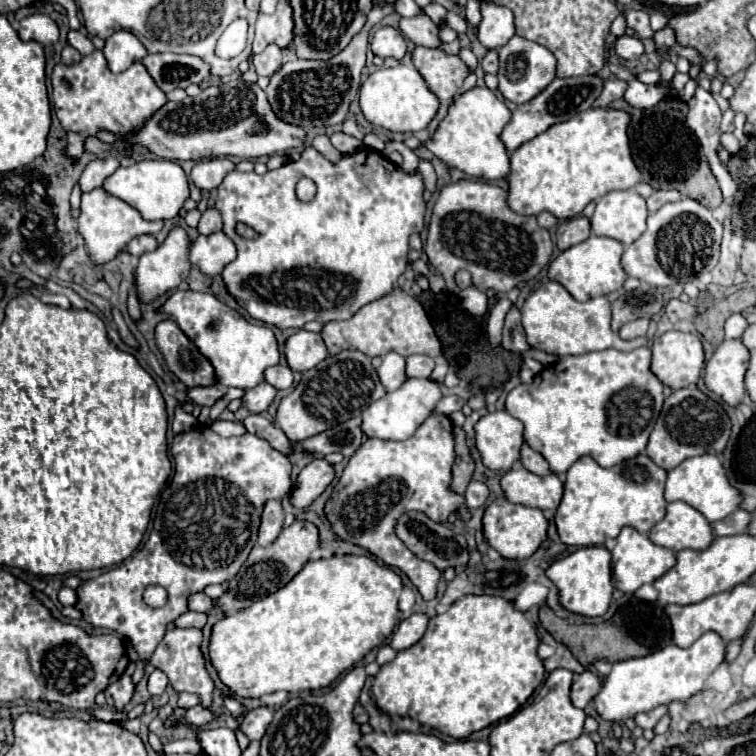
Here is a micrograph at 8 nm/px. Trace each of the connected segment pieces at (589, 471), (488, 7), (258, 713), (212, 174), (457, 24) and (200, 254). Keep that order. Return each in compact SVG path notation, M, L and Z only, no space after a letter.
M639 454L613 468L601 468L589 456L579 458L567 470L563 500L555 514L561 540L567 546L599 546L607 538L617 538L625 526L649 532L661 518L665 518L665 480L667 472L647 454Z
M481 2L481 26L477 32L479 42L489 50L499 50L515 36L515 24L513 24L513 12L509 8Z
M265 706L255 708L255 710L249 710L247 716L243 718L241 730L249 740L261 740L271 720L273 720L273 710L265 708Z
M207 158L193 166L191 180L199 190L213 190L221 184L223 176L235 168L229 158Z
M447 12L445 24L447 24L449 28L453 28L457 34L463 34L463 32L467 30L467 22L465 22L461 16L457 16L455 12Z
M223 232L217 234L199 234L191 246L191 262L207 276L221 274L223 268L237 258L237 248L231 238L225 238Z

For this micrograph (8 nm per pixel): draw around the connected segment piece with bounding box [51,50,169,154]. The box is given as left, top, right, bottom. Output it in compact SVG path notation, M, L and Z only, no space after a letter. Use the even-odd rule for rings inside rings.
M101 50L85 56L79 64L67 66L57 64L51 74L53 84L53 104L55 114L65 128L65 132L85 134L85 152L101 154L111 150L123 150L125 146L105 146L97 138L97 130L113 130L113 134L129 134L129 130L137 130L149 114L155 114L169 98L167 94L153 82L151 74L145 70L141 62L135 62L121 74L113 74L105 62ZM65 80L69 88L65 86Z

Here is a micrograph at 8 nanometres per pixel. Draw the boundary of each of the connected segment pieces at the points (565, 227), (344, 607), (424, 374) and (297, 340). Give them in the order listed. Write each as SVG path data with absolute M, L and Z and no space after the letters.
M585 216L565 220L557 226L557 246L567 250L579 242L585 242L591 236L591 222Z
M347 554L327 560L311 560L287 586L245 610L225 616L213 626L209 646L211 662L217 668L223 684L243 698L261 698L263 694L277 690L323 690L331 686L339 674L359 664L367 652L371 652L375 646L381 646L393 632L397 624L401 592L401 576L393 568L381 566L369 556Z
M409 356L407 358L407 376L409 378L429 378L435 368L431 356Z
M299 330L285 344L285 358L293 372L307 372L329 356L323 338L315 332Z

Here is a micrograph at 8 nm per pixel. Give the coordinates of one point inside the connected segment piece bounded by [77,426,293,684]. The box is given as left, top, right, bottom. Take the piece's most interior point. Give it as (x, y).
(204, 529)

